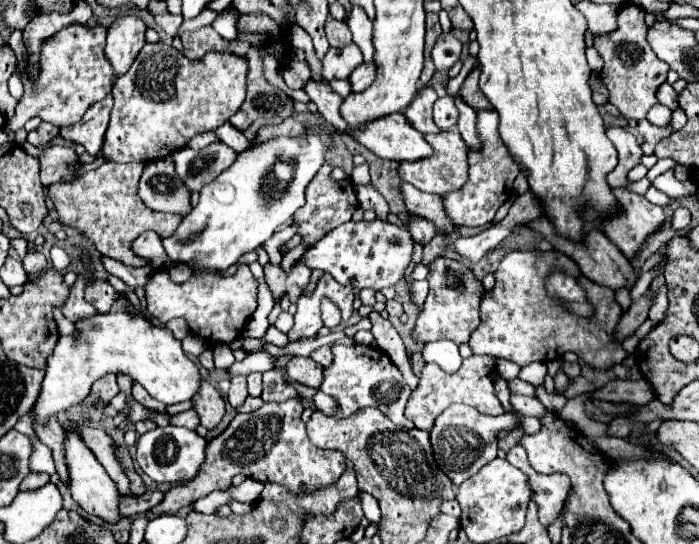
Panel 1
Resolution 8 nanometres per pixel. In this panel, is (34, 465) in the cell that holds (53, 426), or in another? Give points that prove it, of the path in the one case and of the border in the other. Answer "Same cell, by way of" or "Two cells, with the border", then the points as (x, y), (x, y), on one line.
Two cells, with the border (33, 435), (36, 435), (45, 445), (47, 445), (47, 447), (49, 447), (49, 449), (51, 449), (54, 464), (56, 467), (56, 472)

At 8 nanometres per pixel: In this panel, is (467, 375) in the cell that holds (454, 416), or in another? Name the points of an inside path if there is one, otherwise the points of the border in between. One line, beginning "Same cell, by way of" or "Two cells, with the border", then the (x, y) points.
Two cells, with the border (430, 432), (435, 424), (435, 419), (445, 409), (454, 404), (468, 405), (486, 416), (501, 416), (504, 414)

